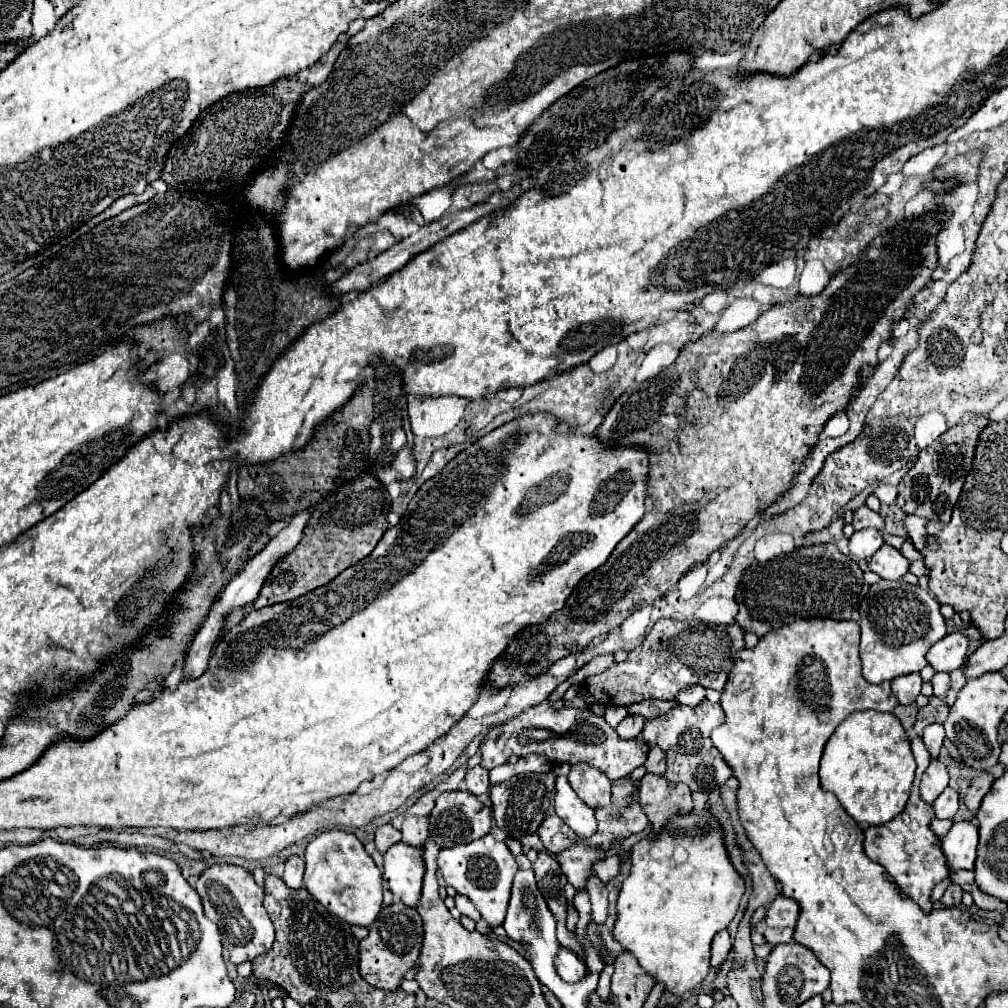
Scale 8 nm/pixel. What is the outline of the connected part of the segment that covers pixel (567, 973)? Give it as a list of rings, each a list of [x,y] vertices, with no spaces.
[[[568,948],[560,950],[556,958],[556,968],[565,981],[579,981],[586,976],[586,964],[578,956],[574,956]]]

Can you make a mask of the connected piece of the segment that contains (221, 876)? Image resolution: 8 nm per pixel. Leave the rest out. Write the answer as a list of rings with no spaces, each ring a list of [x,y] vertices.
[[[224,862],[214,864],[200,876],[196,892],[202,898],[206,918],[214,920],[214,924],[220,928],[222,944],[232,964],[242,964],[246,960],[252,962],[256,956],[270,950],[274,944],[274,926],[262,906],[264,890],[254,882],[246,868]]]

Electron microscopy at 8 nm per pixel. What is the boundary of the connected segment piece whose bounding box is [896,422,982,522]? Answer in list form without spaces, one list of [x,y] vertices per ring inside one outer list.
[[[968,422],[964,426],[948,428],[938,440],[934,440],[928,448],[924,448],[916,460],[916,464],[908,470],[902,480],[902,488],[896,504],[908,512],[928,520],[948,522],[952,516],[952,508],[962,492],[966,474],[970,474],[970,466],[974,460],[974,446],[978,446],[978,438],[982,434],[980,422]]]

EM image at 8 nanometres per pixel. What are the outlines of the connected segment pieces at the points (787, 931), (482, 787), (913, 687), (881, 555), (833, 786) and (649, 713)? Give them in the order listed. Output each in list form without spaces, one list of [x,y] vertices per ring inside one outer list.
[[[778,894],[766,912],[766,932],[764,932],[766,942],[774,946],[790,942],[796,918],[798,918],[798,904]]]
[[[476,766],[472,770],[466,770],[466,786],[468,792],[474,796],[482,796],[490,792],[490,780],[488,780],[488,770],[482,766]]]
[[[906,674],[906,678],[894,678],[892,692],[900,700],[900,704],[912,704],[920,694],[922,678],[920,674]]]
[[[882,544],[880,550],[868,560],[868,568],[884,580],[900,580],[908,572],[910,562],[890,544]]]
[[[866,710],[850,714],[842,726],[830,736],[824,756],[820,760],[820,786],[832,792],[842,808],[848,812],[854,822],[862,826],[878,826],[894,820],[906,808],[910,798],[910,786],[914,782],[916,762],[910,752],[910,740],[900,724],[900,720],[893,713],[882,713],[875,710]]]
[[[646,700],[646,702],[628,706],[628,714],[636,714],[636,716],[644,716],[646,720],[652,720],[652,718],[666,714],[668,710],[672,710],[676,706],[678,706],[676,700]]]

